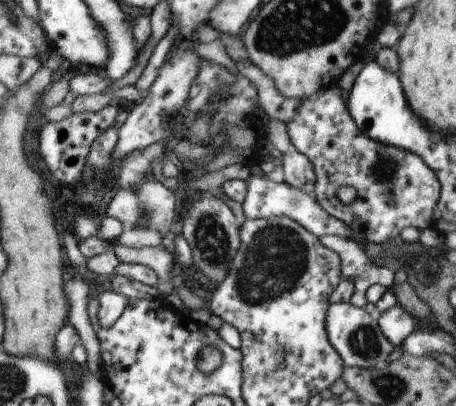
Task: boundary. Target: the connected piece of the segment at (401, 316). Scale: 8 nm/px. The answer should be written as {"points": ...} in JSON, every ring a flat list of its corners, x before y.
{"points":[[398,304,384,310,377,319,379,329,394,347,416,328,415,320]]}

